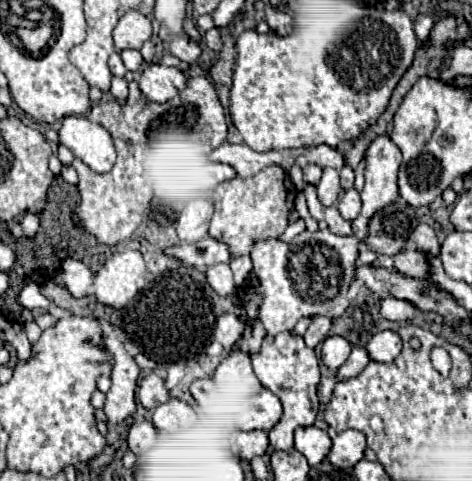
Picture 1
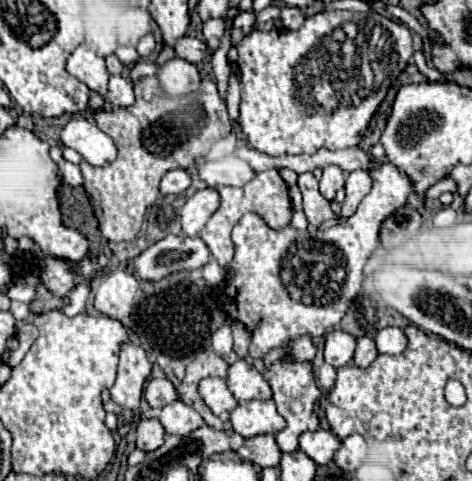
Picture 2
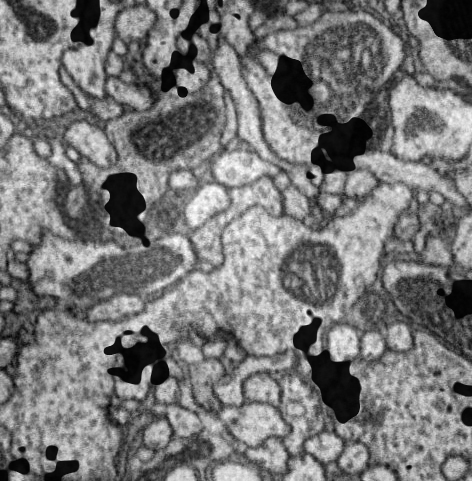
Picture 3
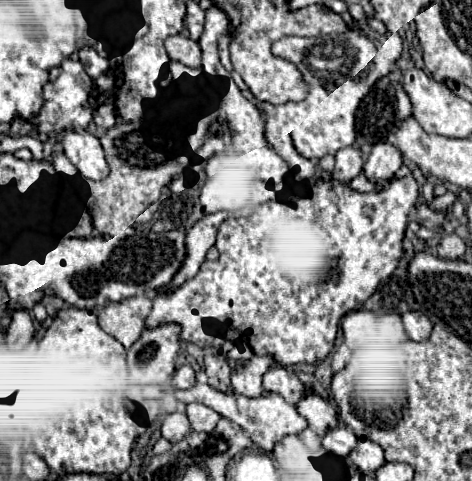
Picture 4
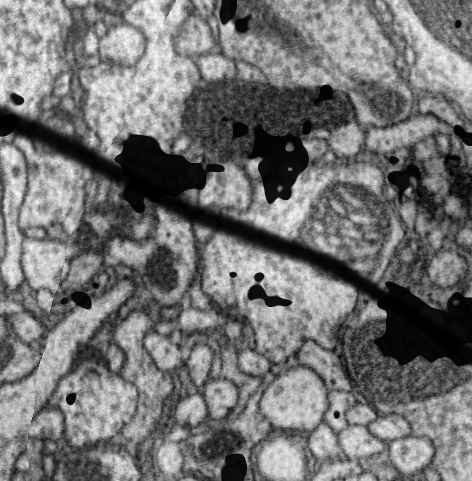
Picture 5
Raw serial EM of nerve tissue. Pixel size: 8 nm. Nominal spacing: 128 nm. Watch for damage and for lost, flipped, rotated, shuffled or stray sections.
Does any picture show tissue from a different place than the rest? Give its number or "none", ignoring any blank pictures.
none

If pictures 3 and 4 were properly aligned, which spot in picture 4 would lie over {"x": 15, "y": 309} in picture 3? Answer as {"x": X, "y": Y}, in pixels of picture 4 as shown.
{"x": 26, "y": 301}

